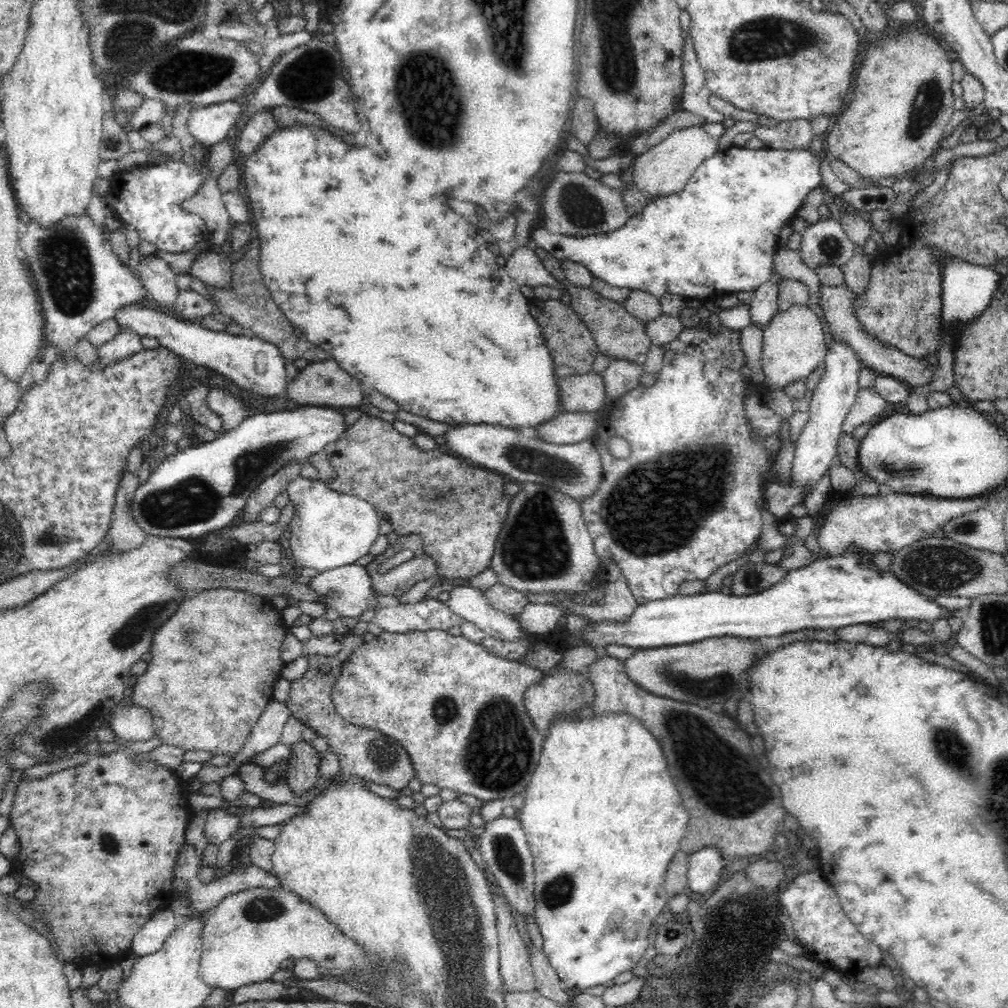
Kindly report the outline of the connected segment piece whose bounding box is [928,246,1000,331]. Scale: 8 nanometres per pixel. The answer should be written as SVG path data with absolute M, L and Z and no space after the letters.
M928 246L928 251L930 257L938 255L938 269L942 273L940 276L942 329L954 327L954 330L962 331L970 321L979 318L986 311L1000 275L990 267L978 266L949 254L939 254L939 250L933 246Z

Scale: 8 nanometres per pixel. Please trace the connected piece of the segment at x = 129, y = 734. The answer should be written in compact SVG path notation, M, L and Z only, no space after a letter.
M136 705L116 707L110 713L108 724L115 736L126 742L146 742L154 736L153 718L150 711Z

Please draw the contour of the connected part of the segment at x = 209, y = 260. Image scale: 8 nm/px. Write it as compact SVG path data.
M202 252L197 256L189 274L196 276L208 288L229 291L233 277L233 265L224 254Z

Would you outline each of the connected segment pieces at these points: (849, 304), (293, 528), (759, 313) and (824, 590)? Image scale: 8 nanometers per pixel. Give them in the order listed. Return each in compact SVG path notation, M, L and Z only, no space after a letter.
M820 283L818 285L818 296L820 296L819 304L820 309L822 309L822 319L827 323L826 326L832 335L832 340L836 344L846 344L852 349L862 367L874 371L876 376L893 377L909 386L918 387L931 381L934 368L929 370L927 366L921 364L921 360L900 352L894 346L886 345L866 331L854 313L854 299L846 284L832 287Z
M308 478L294 479L287 489L293 506L290 527L290 546L297 565L314 568L317 573L351 565L366 556L379 536L379 514L370 503L332 490L322 481Z
M773 270L770 278L754 291L754 299L749 304L750 326L758 326L764 332L774 320L778 312L778 287L776 286L780 280L780 275Z
M846 553L835 557L818 559L808 566L786 573L775 586L758 594L736 597L721 592L698 593L693 596L674 595L672 598L653 600L638 605L629 621L621 625L593 622L585 635L585 644L602 649L607 644L621 644L637 649L657 649L660 647L682 646L702 642L709 638L741 637L762 638L762 636L782 636L791 632L808 629L837 629L857 624L874 624L894 618L901 620L921 620L934 622L936 618L947 618L948 612L942 611L928 597L910 589L910 586L898 581L890 569L879 573L872 566L872 557L864 553Z

